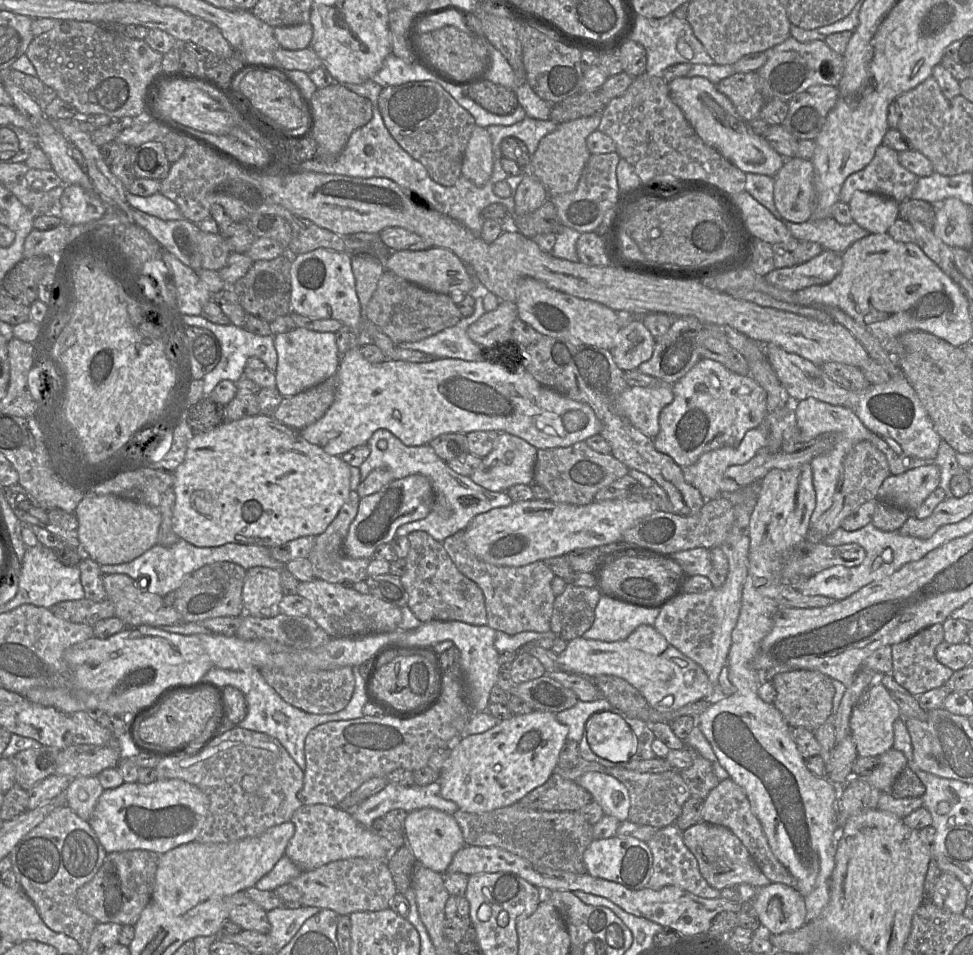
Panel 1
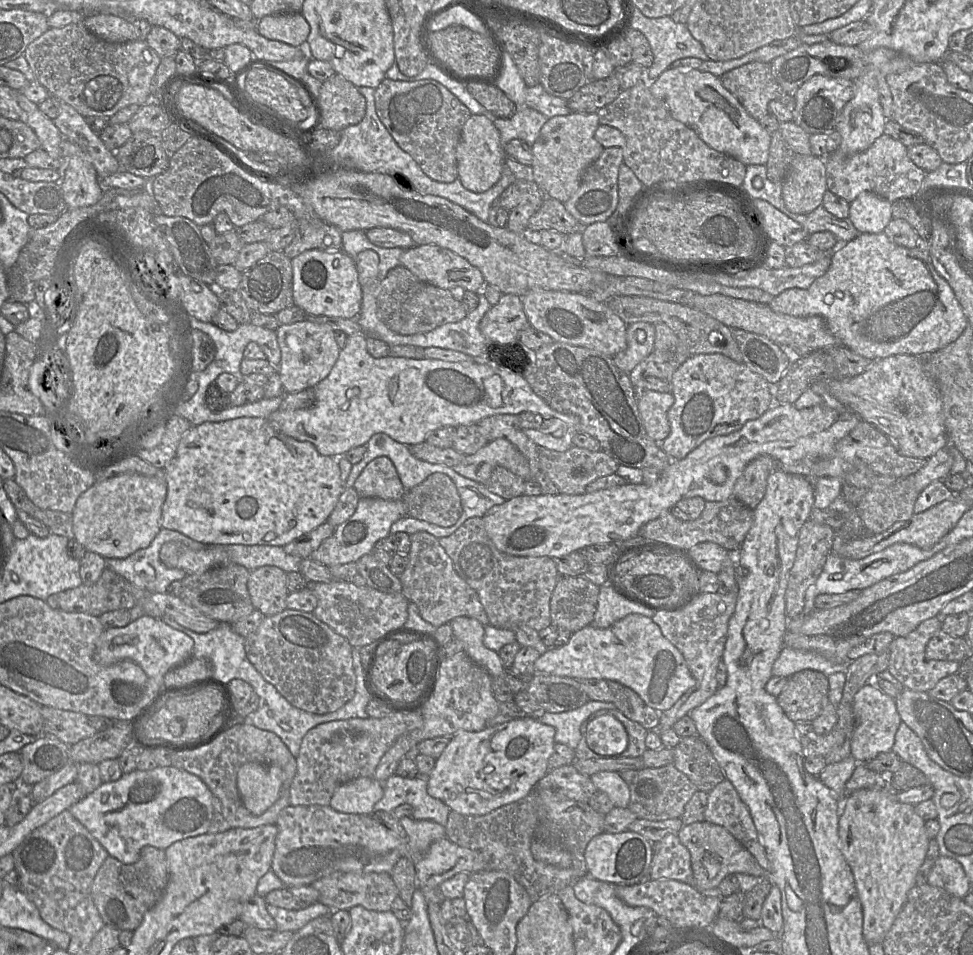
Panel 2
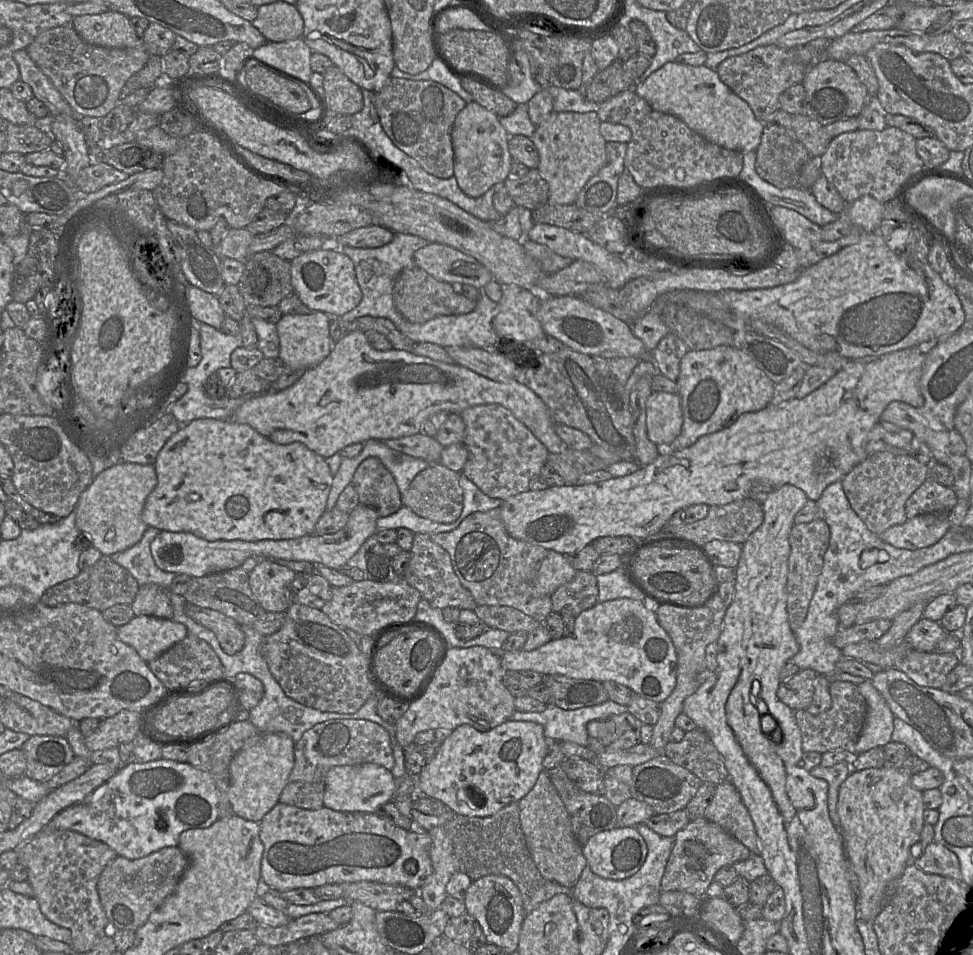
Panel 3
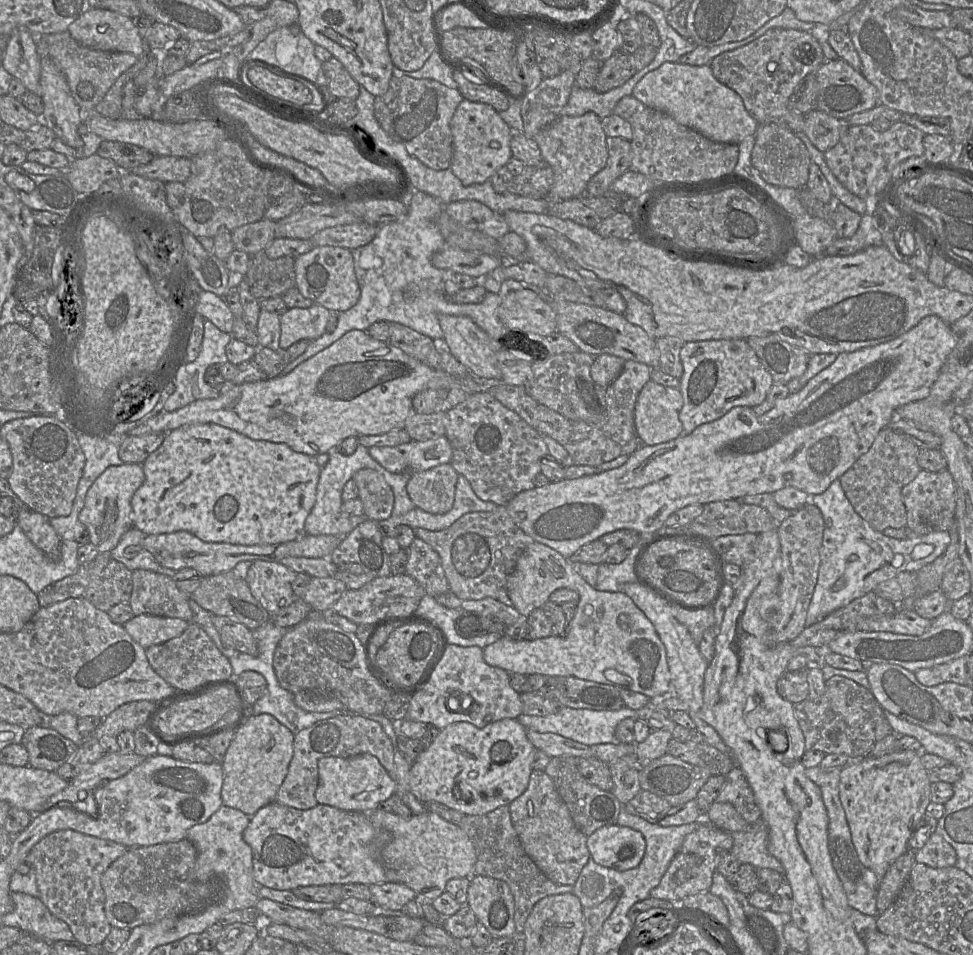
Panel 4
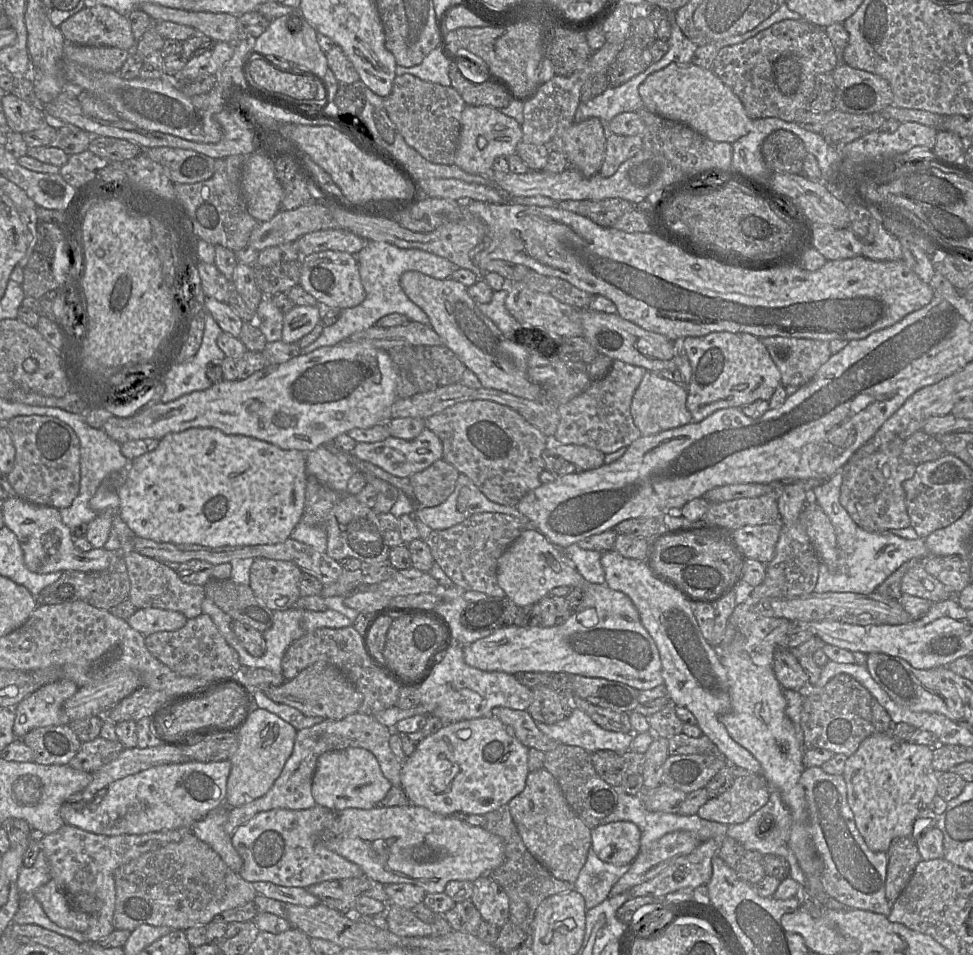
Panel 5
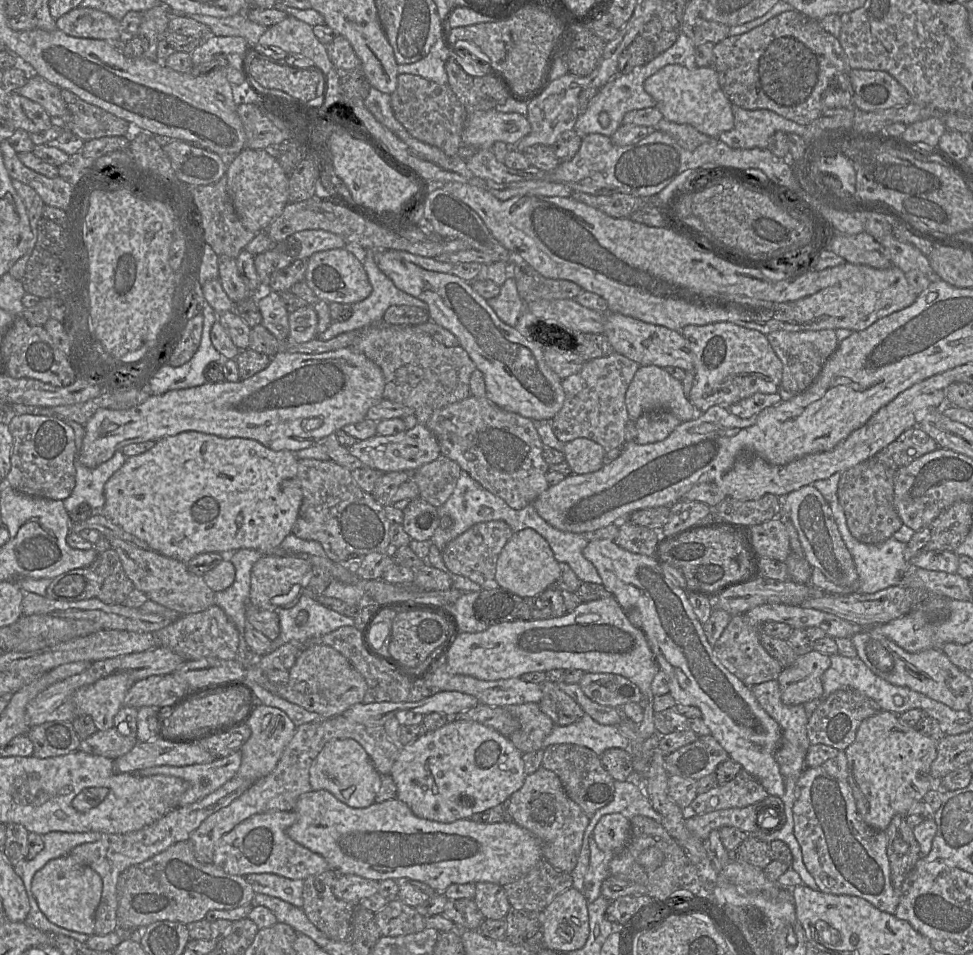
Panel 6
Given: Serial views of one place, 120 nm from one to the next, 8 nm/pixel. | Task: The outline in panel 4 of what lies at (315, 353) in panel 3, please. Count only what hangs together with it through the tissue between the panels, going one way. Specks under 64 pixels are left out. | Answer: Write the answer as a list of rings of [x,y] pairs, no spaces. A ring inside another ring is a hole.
[[[313,304],[308,308],[288,308],[280,316],[279,347],[287,349],[302,340],[316,340],[326,332],[330,310]]]

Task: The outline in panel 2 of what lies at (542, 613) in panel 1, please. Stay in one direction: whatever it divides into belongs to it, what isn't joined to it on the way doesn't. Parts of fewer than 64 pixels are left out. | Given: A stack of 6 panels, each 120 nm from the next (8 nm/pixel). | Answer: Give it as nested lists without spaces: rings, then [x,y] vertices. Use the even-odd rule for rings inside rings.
[[[482,517],[467,519],[453,534],[440,538],[439,544],[452,560],[458,575],[476,591],[489,619],[489,625],[500,629],[527,625],[537,631],[551,625],[550,601],[559,579],[556,564],[551,557],[520,557],[500,552],[488,537]]]

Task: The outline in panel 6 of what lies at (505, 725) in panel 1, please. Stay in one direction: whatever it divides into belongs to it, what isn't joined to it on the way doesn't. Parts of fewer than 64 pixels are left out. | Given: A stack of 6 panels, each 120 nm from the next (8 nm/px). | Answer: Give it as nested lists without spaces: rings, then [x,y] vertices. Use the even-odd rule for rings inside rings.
[[[450,719],[442,727],[428,731],[414,742],[402,746],[399,756],[391,768],[390,776],[397,787],[396,799],[404,802],[417,817],[442,823],[451,823],[459,819],[470,819],[473,814],[482,813],[500,804],[506,804],[509,797],[524,784],[526,774],[524,772],[522,754],[506,736],[503,736],[493,728],[474,721]]]

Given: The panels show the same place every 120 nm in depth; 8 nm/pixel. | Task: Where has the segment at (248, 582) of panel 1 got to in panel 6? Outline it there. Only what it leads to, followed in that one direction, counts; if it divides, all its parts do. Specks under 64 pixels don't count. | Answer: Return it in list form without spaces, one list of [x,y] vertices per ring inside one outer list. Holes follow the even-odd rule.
[[[264,554],[252,567],[249,603],[277,614],[282,609],[294,607],[305,593],[306,580],[311,570],[310,563],[297,555]]]

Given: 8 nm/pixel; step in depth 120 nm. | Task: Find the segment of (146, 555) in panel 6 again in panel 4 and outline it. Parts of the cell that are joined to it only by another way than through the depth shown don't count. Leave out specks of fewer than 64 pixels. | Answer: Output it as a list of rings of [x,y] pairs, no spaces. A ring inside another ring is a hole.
[[[132,571],[133,589],[129,600],[135,616],[141,614],[179,618],[192,623],[190,595],[178,589],[176,582],[157,572]]]

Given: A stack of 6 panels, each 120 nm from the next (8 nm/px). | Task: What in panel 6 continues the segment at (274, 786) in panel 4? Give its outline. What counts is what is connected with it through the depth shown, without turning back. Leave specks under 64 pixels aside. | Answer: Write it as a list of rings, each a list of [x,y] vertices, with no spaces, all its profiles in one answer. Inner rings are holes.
[[[262,704],[252,714],[248,725],[251,736],[240,749],[242,761],[237,776],[256,782],[275,769],[285,747],[296,732],[296,726],[285,712]]]

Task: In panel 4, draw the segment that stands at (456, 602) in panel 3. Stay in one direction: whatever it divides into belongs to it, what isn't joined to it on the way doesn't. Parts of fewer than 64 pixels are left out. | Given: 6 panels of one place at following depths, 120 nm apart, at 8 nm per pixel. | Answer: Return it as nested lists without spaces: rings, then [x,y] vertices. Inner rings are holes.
[[[415,537],[407,550],[406,574],[418,582],[426,594],[437,597],[450,591],[440,556],[431,546]]]

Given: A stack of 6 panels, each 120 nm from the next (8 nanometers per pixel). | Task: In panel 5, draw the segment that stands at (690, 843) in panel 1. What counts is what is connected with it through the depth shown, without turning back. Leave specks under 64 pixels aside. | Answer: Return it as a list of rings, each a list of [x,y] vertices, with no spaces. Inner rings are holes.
[[[708,839],[687,855],[678,857],[657,876],[633,886],[632,897],[664,898],[683,888],[695,889],[707,885],[712,876],[712,858],[718,853],[720,839]]]

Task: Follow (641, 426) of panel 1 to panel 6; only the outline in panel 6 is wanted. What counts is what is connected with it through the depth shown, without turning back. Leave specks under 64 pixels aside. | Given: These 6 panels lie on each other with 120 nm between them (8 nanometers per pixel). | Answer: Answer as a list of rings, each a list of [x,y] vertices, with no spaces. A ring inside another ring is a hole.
[[[655,365],[638,368],[627,389],[625,404],[629,419],[634,422],[644,414],[659,411],[670,412],[681,422],[687,422],[700,416],[700,412],[684,394],[682,382],[672,377],[664,368]]]

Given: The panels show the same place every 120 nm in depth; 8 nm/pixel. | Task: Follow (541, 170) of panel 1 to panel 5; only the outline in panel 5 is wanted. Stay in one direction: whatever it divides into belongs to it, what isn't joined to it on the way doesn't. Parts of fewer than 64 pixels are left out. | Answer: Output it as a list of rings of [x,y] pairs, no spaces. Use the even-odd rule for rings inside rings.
[[[591,117],[583,122],[572,124],[564,133],[556,135],[548,144],[550,150],[563,153],[569,162],[569,167],[577,169],[583,176],[591,177],[598,174],[606,152],[606,134],[601,121]]]

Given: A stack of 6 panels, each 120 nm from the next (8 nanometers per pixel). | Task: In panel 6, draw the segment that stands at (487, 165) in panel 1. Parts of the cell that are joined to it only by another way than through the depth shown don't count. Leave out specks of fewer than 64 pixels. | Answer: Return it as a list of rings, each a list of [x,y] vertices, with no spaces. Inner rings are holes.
[[[495,109],[468,112],[457,155],[466,160],[480,149],[490,149],[497,141],[512,147],[530,132],[527,117],[516,112],[503,113]]]

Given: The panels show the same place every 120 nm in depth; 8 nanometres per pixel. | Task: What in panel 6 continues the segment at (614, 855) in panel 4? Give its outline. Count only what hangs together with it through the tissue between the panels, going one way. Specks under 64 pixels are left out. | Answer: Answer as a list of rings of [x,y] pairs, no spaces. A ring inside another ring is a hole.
[[[620,813],[604,815],[593,830],[593,838],[602,851],[618,853],[630,841],[630,820]]]

